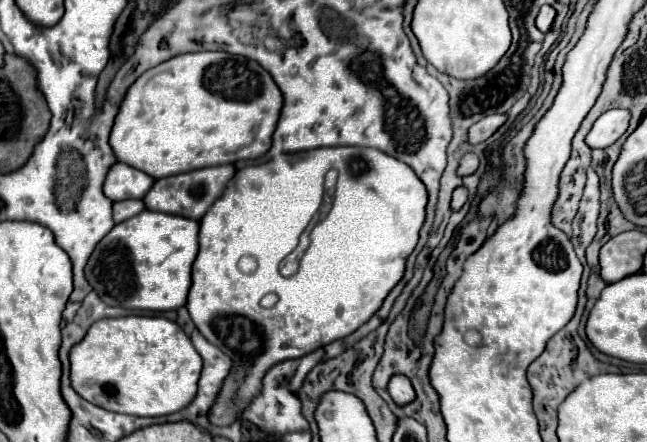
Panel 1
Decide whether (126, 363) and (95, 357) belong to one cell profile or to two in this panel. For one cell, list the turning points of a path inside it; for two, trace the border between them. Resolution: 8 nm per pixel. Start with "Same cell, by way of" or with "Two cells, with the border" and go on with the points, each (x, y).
Same cell, by way of (109, 367)

